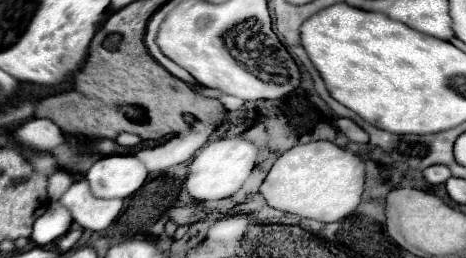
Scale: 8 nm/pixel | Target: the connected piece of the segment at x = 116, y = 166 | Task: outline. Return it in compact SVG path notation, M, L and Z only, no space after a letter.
M119 154L97 160L87 172L91 192L97 198L127 198L143 186L145 178L147 170L135 156Z

